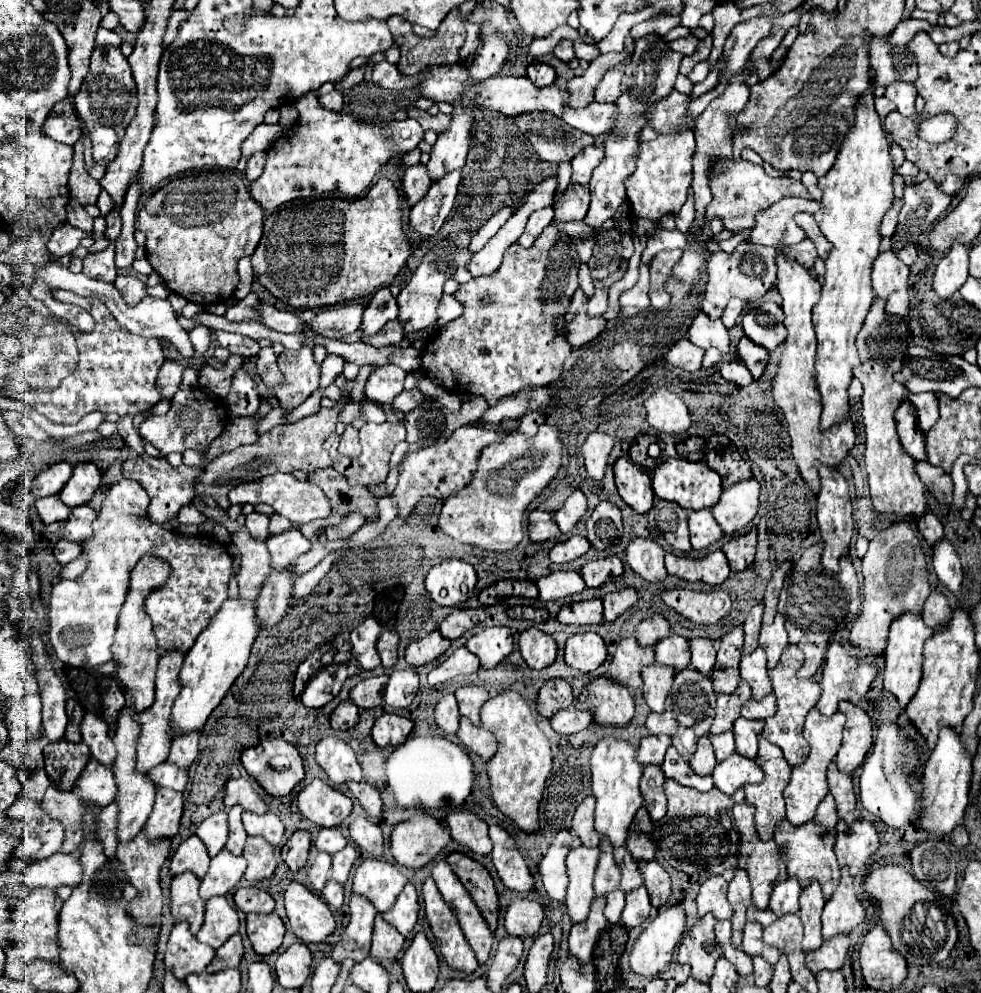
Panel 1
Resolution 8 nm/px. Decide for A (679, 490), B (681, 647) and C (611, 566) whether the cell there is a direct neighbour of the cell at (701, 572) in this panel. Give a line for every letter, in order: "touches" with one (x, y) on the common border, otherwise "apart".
A: apart
B: apart
C: apart

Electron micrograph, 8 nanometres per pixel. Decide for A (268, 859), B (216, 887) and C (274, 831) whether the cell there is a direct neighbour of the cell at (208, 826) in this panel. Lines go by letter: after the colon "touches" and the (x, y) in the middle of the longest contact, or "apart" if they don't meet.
A: apart
B: touches (216, 854)
C: apart

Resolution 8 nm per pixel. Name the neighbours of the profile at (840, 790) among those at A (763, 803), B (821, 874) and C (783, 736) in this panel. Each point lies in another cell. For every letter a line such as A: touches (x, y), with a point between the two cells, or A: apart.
A: apart
B: touches (835, 805)
C: apart

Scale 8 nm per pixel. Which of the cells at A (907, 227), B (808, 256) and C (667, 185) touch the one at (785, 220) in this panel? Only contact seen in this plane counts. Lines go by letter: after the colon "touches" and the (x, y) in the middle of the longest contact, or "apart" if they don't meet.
A: apart
B: touches (792, 244)
C: apart

